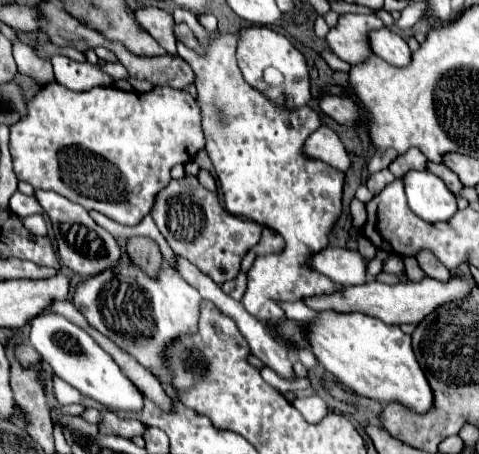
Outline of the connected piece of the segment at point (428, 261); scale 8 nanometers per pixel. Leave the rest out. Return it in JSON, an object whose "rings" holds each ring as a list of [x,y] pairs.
{"rings":[[[420,251],[418,255],[416,255],[416,261],[418,261],[418,265],[420,265],[420,269],[428,275],[428,277],[438,277],[440,281],[444,281],[444,279],[450,279],[450,271],[430,253],[430,251]]]}

